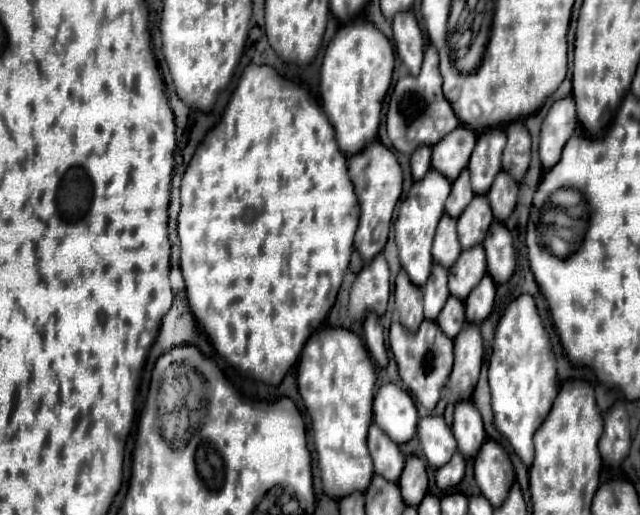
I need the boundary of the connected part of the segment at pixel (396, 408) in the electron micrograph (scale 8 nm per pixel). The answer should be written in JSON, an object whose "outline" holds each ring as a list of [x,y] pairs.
{"outline":[[[396,384],[380,386],[374,398],[374,422],[392,442],[408,442],[416,434],[418,424],[416,404],[412,396]]]}

